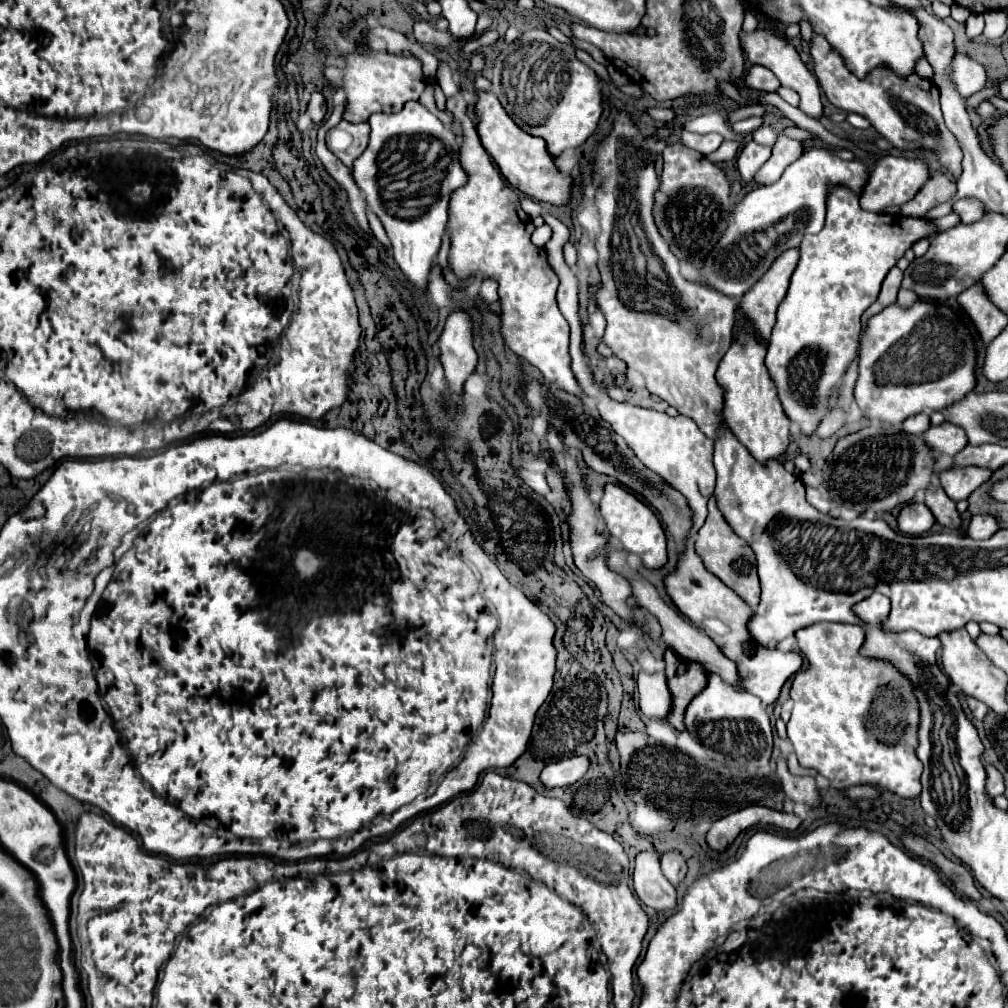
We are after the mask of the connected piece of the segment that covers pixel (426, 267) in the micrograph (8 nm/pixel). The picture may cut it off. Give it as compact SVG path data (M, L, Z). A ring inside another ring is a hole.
M408 101L402 107L402 111L394 115L372 115L368 123L372 127L370 145L354 161L352 175L356 185L364 193L368 207L376 213L376 217L382 221L386 229L386 235L394 249L394 261L398 263L410 285L424 293L428 287L430 271L436 265L442 233L446 229L450 193L456 187L464 185L466 179L466 173L458 163L458 143L454 133L448 127L444 127L442 121L434 113L430 113L420 101Z

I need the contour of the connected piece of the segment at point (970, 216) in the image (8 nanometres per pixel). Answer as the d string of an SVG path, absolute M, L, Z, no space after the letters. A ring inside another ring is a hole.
M960 199L954 203L952 211L960 215L960 223L964 223L964 225L976 223L984 217L984 205L976 199Z

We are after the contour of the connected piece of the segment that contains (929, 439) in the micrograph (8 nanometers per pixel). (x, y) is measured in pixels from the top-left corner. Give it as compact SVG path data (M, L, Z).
M942 423L938 427L930 427L922 435L922 441L936 455L950 455L950 457L956 455L958 451L962 451L962 447L966 447L966 443L968 443L964 431L960 431L960 427L952 427L950 423Z

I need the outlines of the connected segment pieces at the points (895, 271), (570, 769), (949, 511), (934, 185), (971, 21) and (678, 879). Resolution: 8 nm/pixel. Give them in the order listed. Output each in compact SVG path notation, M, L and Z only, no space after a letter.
M892 267L892 269L888 271L884 283L882 283L882 291L880 291L878 299L876 299L876 301L864 311L864 315L862 315L862 333L860 333L860 337L866 333L866 329L868 329L868 319L870 319L870 317L874 317L876 313L884 311L888 305L896 303L896 295L898 295L898 289L900 289L900 279L902 279L902 271L900 271L898 267Z
M566 757L554 763L548 763L540 773L540 783L548 789L566 787L576 783L588 769L586 757Z
M938 487L936 491L926 491L924 503L942 527L952 529L952 531L960 527L960 515L956 511L956 503L952 503L952 499L948 499L948 495L944 493L942 487Z
M936 171L934 177L916 193L916 197L900 207L900 215L924 217L926 211L930 211L938 203L952 199L954 193L956 193L956 183L950 181L950 175L946 175L944 171Z
M972 13L968 17L965 26L966 26L966 34L971 39L981 35L985 26L983 15Z
M676 851L664 853L662 855L662 873L674 887L678 887L686 875L686 861L682 859L682 855L678 855Z

